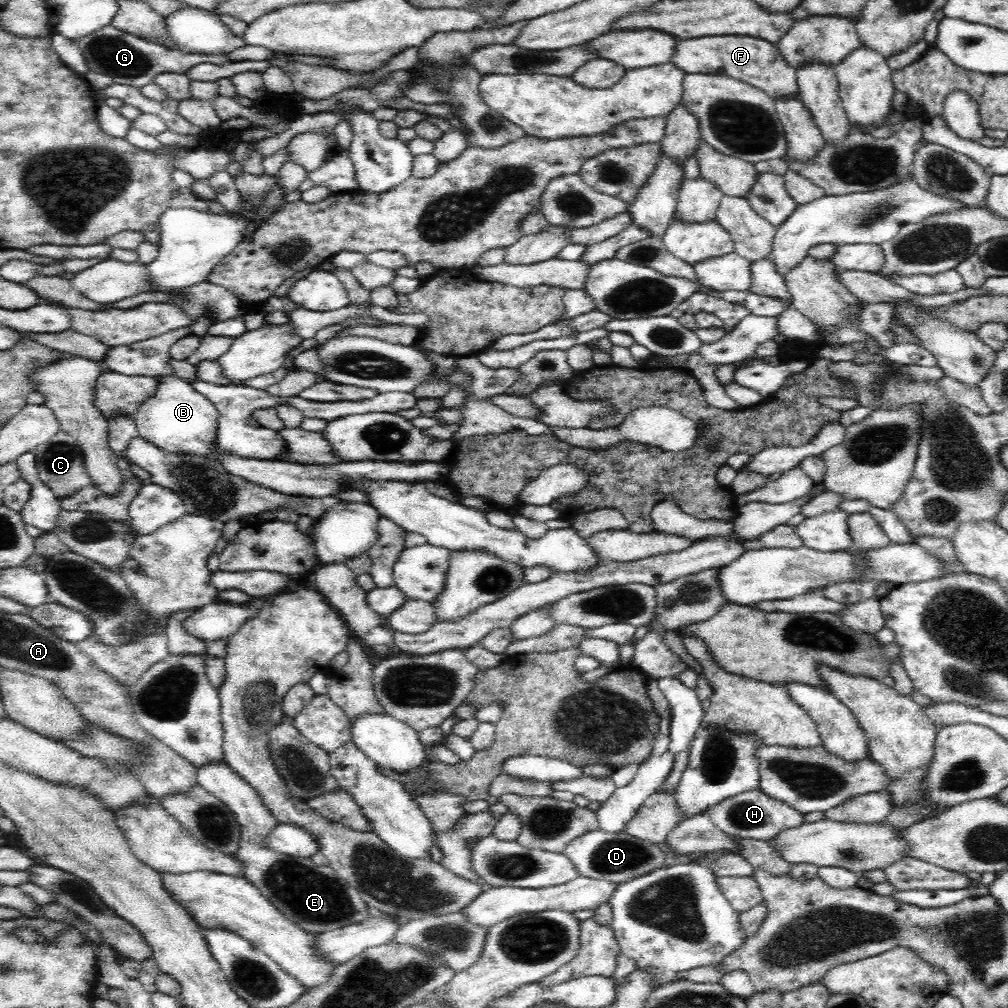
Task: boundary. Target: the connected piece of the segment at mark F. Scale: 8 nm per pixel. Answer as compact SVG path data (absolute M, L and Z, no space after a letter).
M748 35L701 36L678 42L672 56L672 64L688 74L724 75L744 81L763 92L772 99L799 96L796 68L788 64L774 43Z

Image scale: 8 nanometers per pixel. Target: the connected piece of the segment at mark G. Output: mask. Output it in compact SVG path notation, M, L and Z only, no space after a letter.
M106 25L96 30L88 36L82 36L76 40L89 70L108 74L116 84L127 84L138 88L146 86L153 82L154 77L159 72L178 72L185 74L192 66L208 62L216 65L223 65L229 59L227 55L222 54L198 54L193 52L184 52L173 45L162 45L152 43L129 32L124 32L114 26Z

